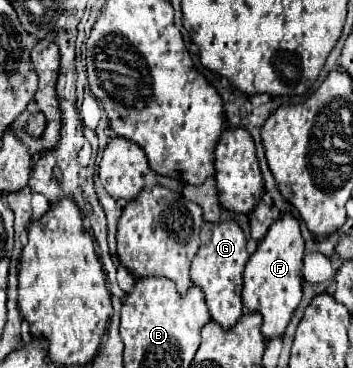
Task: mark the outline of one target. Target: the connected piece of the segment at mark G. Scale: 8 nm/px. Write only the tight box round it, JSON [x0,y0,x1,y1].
[190,218,248,328]

